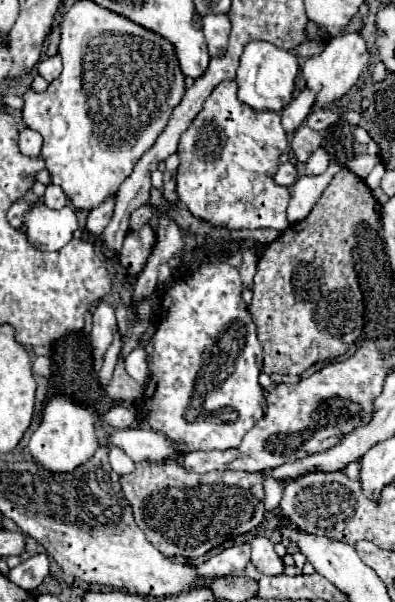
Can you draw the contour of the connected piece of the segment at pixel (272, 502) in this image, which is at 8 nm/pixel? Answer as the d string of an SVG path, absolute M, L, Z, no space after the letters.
M262 470L262 484L264 484L264 492L266 492L266 498L264 498L264 504L266 504L266 510L272 512L278 508L280 500L282 500L282 490L284 490L284 484L278 484L274 480L270 480L270 470Z

